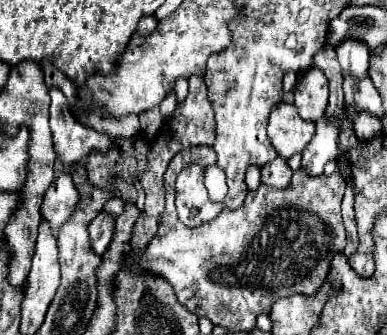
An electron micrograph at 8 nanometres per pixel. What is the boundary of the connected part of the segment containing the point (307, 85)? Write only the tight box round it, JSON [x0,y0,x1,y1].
[295,68,329,122]

